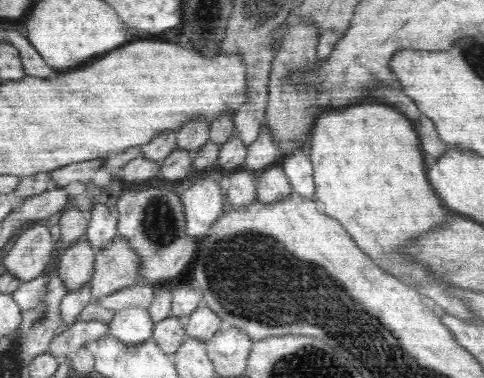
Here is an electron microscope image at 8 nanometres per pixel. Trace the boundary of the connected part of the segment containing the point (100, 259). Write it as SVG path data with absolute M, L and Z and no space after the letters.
M118 235L106 249L95 253L95 270L91 280L92 303L116 291L141 284L141 258L129 243Z

